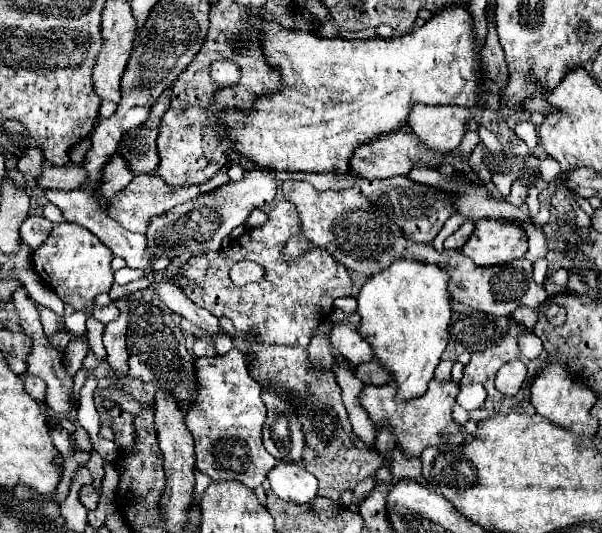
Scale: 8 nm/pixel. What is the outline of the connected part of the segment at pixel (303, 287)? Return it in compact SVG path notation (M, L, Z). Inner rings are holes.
M287 200L279 202L263 226L247 230L225 250L209 252L207 256L193 256L179 268L171 282L187 284L185 294L197 306L207 308L217 318L227 316L241 332L241 340L251 332L251 328L257 328L259 342L307 348L315 328L333 312L333 300L337 296L351 296L351 278L347 268L335 262L323 248L311 248L311 252L305 252L293 262L285 260L281 250L291 236L299 234L299 228L295 206ZM241 260L255 260L261 264L267 270L265 278L243 288L233 286L229 270Z

